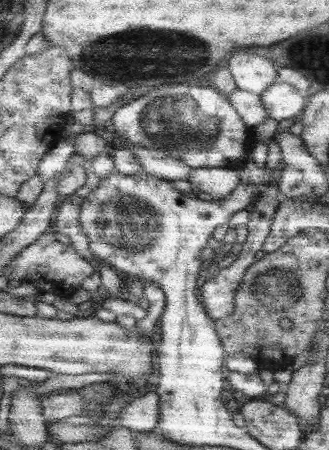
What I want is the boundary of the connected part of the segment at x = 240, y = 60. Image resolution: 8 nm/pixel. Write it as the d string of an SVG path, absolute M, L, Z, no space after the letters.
M240 52L229 62L228 68L232 71L240 89L262 95L269 86L275 84L278 71L274 62L268 58Z

